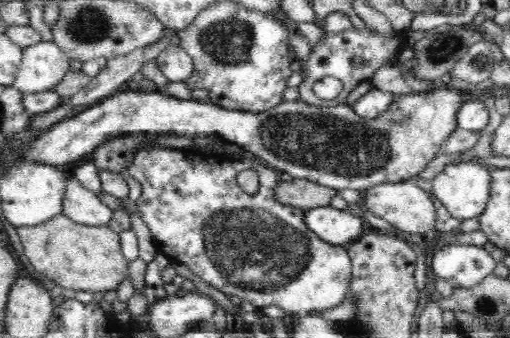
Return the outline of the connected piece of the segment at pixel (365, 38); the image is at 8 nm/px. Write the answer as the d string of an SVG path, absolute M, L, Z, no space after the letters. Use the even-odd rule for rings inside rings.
M352 29L352 31L342 31L342 33L339 32L338 35L332 35L330 39L328 39L328 37L322 39L322 41L318 43L318 47L316 47L314 51L311 51L310 57L308 57L308 77L306 77L306 81L299 84L299 97L302 97L302 101L318 107L326 104L338 105L344 103L346 97L348 97L348 93L350 93L358 83L368 81L370 75L374 75L390 57L400 55L398 51L402 52L408 49L408 45L404 45L402 35L404 35L404 33L400 33L398 39L384 39L382 35L378 35L378 32L366 33L366 31L356 31L356 29ZM355 58L360 58L363 62L358 67L353 65ZM330 76L342 81L343 90L338 97L335 97L331 101L325 101L314 93L313 87L316 81Z

